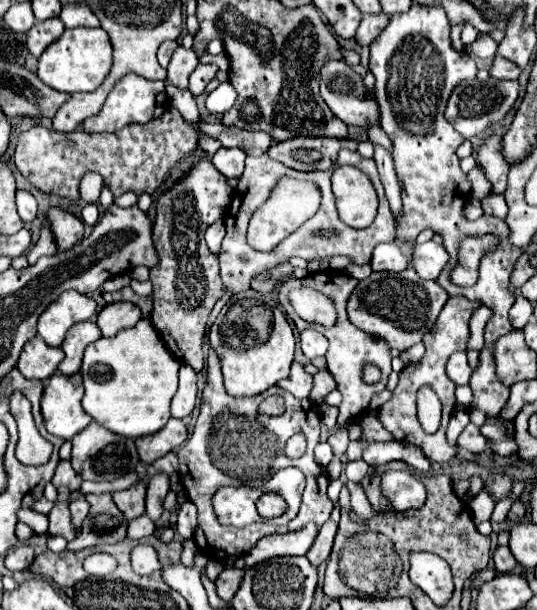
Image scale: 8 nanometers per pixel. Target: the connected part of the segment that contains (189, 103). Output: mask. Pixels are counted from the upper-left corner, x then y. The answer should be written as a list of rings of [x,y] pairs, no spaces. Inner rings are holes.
[[[167,81],[165,90],[170,101],[170,105],[173,107],[178,107],[180,113],[186,117],[186,121],[190,121],[190,123],[200,121],[200,115],[198,115],[196,103],[194,103],[194,96],[191,93],[188,93],[190,92],[189,90],[182,91]]]

